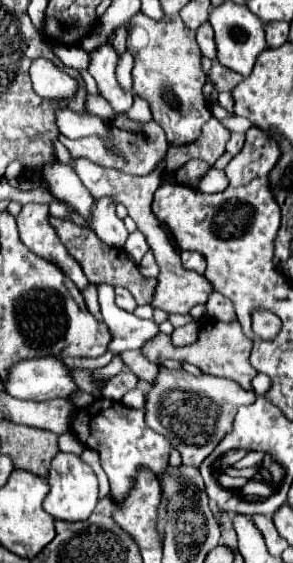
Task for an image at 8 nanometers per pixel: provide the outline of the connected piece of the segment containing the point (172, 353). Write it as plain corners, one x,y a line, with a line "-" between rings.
207,321
203,323
201,331
199,331
199,339
187,347
173,347
169,335
159,333
155,339
151,339
141,351
145,353
145,357
153,363
159,363
159,359
177,359
177,361
187,361
193,363
195,367
199,367
203,373
207,375
215,375
215,377
225,377
225,379
233,379
235,383
239,383
243,389
253,391
251,387
251,379
257,375
257,371
251,367
249,363
249,353
253,349
251,345
253,341
247,339
241,331
241,325
235,321

